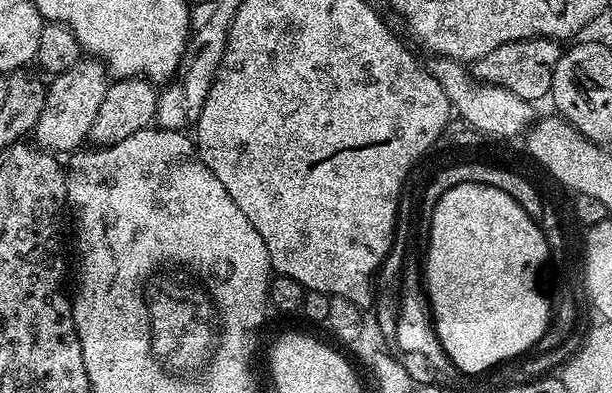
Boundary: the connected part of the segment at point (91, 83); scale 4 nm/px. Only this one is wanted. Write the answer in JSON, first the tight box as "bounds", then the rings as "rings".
{"bounds":[32,57,108,153],"rings":[[[86,57],[72,65],[72,69],[53,76],[46,88],[44,109],[32,132],[33,142],[50,153],[77,152],[89,140],[92,121],[96,121],[100,101],[104,101],[108,86],[107,75],[106,68],[97,59]]]}

